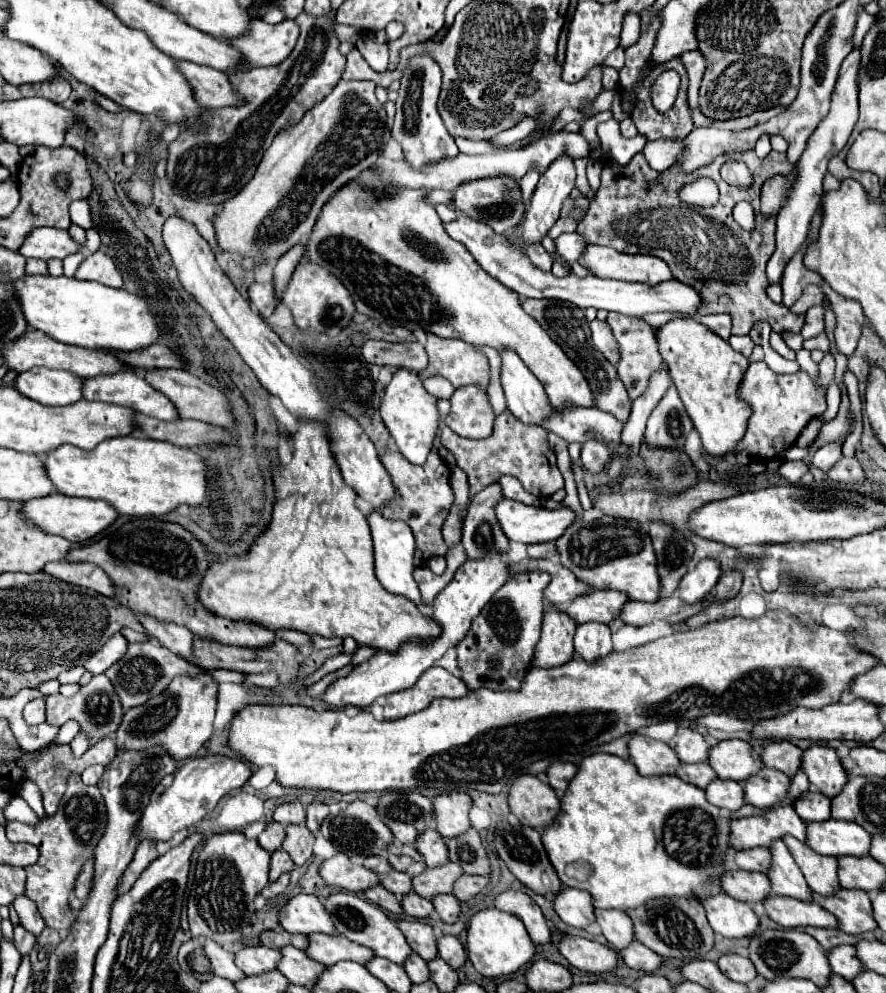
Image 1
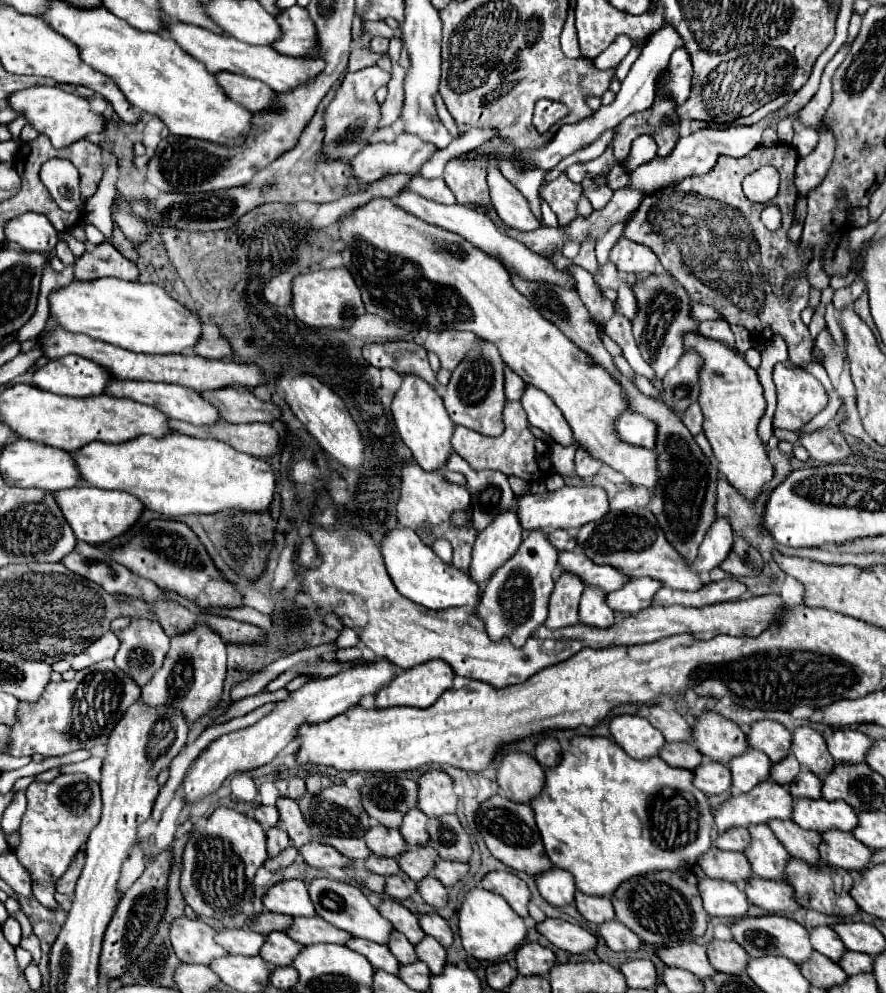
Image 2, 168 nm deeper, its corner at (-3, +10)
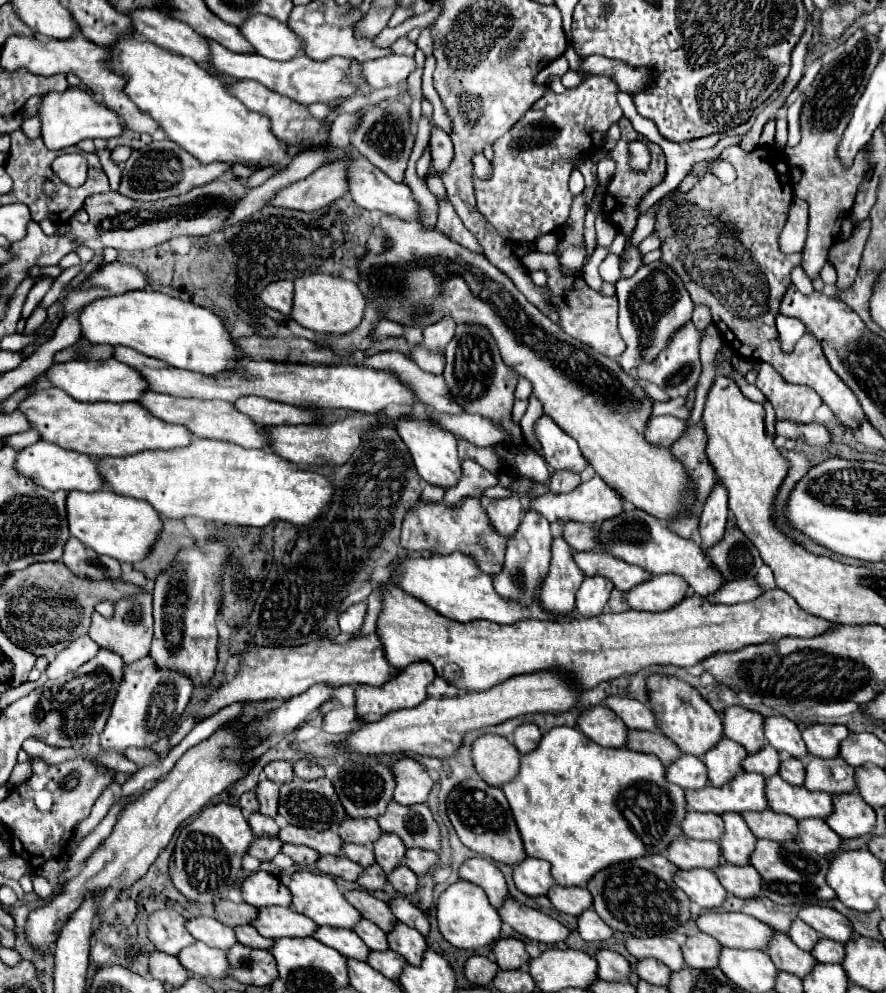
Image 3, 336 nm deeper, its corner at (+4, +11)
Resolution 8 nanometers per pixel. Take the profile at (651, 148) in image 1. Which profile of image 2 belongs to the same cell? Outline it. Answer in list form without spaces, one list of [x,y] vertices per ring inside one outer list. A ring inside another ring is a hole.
[[[639,135],[635,141],[633,141],[633,147],[631,147],[631,159],[629,163],[625,165],[625,171],[631,173],[635,167],[651,161],[655,157],[655,139],[651,135]]]

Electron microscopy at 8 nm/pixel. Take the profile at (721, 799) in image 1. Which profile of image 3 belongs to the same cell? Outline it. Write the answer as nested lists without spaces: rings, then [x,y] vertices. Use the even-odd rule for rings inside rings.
[[[682,754],[678,760],[666,766],[666,776],[672,784],[678,784],[680,788],[704,788],[708,784],[706,776],[706,766],[700,758]]]

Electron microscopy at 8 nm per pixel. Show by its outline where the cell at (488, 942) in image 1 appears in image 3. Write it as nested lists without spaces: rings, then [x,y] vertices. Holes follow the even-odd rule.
[[[458,880],[454,884],[450,884],[438,898],[436,904],[436,920],[438,920],[438,928],[442,932],[442,936],[456,948],[462,950],[476,950],[488,944],[494,944],[500,936],[500,928],[502,928],[502,920],[496,912],[496,908],[490,906],[490,902],[486,900],[484,890],[480,890],[480,886],[466,882],[466,880]]]

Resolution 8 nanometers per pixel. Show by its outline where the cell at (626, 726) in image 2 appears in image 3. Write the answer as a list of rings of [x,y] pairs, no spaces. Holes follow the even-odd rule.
[[[590,706],[582,714],[578,714],[578,728],[590,740],[600,746],[622,748],[626,744],[628,728],[624,722],[606,706]]]

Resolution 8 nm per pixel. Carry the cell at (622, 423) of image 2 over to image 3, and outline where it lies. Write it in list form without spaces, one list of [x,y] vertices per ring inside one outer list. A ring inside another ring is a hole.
[[[654,416],[646,426],[646,438],[656,446],[672,446],[684,432],[688,424],[674,416]]]

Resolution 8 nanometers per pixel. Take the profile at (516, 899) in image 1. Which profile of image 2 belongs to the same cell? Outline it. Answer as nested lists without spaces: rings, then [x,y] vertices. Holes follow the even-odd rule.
[[[509,871],[487,873],[481,881],[481,887],[505,897],[505,901],[511,905],[511,909],[525,921],[531,919],[531,915],[527,911],[527,905],[531,901],[531,891],[529,891],[527,883],[521,881],[515,873],[509,873]]]

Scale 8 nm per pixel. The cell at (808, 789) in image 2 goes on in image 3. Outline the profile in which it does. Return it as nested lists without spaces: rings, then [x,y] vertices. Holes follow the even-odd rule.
[[[788,758],[780,762],[780,772],[778,772],[786,782],[794,786],[804,784],[804,764],[798,758]]]

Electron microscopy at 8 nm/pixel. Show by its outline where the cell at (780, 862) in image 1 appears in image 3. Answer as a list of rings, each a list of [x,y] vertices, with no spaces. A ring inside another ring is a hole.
[[[724,812],[724,836],[720,836],[720,852],[726,862],[736,866],[746,866],[754,850],[756,836],[748,832],[744,818],[736,812]]]

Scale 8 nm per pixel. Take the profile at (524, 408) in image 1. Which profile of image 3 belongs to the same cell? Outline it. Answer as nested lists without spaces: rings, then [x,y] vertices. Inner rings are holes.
[[[542,416],[536,426],[538,442],[542,444],[542,456],[554,470],[572,470],[582,472],[588,466],[588,460],[582,456],[578,442],[560,430],[548,416]]]

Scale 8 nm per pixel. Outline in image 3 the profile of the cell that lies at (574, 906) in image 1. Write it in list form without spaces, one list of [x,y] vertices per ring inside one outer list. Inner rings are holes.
[[[526,858],[512,868],[514,884],[520,892],[528,896],[546,894],[548,888],[554,884],[550,876],[550,864],[540,858]]]

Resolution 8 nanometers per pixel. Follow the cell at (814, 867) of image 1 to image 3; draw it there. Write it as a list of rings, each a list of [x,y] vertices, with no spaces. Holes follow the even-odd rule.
[[[770,808],[764,812],[742,812],[742,818],[756,838],[774,840],[780,844],[794,840],[798,830],[798,820],[792,820],[792,816],[784,816],[780,812],[772,812]]]

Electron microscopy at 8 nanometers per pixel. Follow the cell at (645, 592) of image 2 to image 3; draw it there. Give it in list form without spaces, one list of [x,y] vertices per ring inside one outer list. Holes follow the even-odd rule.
[[[662,574],[652,576],[628,592],[628,604],[634,610],[646,612],[666,612],[680,604],[688,596],[688,584],[684,584],[682,576],[676,574]]]

